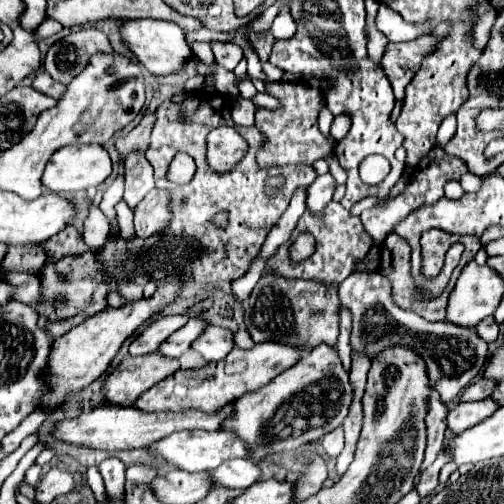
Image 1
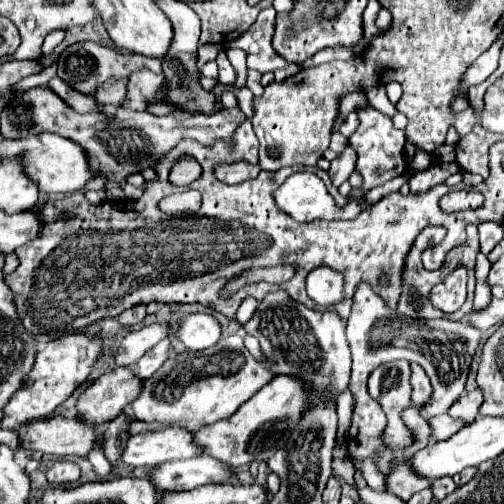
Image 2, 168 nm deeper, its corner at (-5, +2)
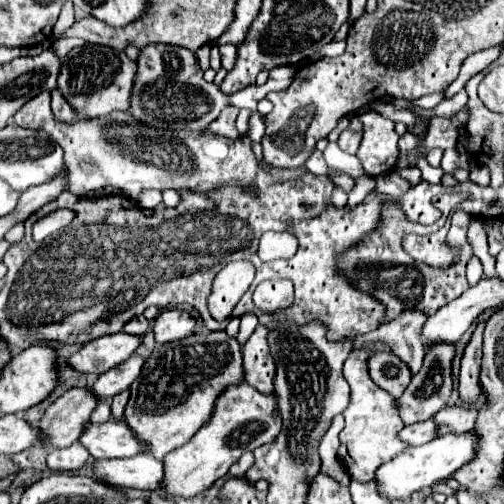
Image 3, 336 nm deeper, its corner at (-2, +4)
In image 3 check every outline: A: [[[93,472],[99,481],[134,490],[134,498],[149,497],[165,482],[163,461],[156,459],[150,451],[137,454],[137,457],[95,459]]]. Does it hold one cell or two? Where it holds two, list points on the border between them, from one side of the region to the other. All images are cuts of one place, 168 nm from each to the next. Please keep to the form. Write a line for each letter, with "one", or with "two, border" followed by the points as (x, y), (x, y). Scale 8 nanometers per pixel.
A: one

